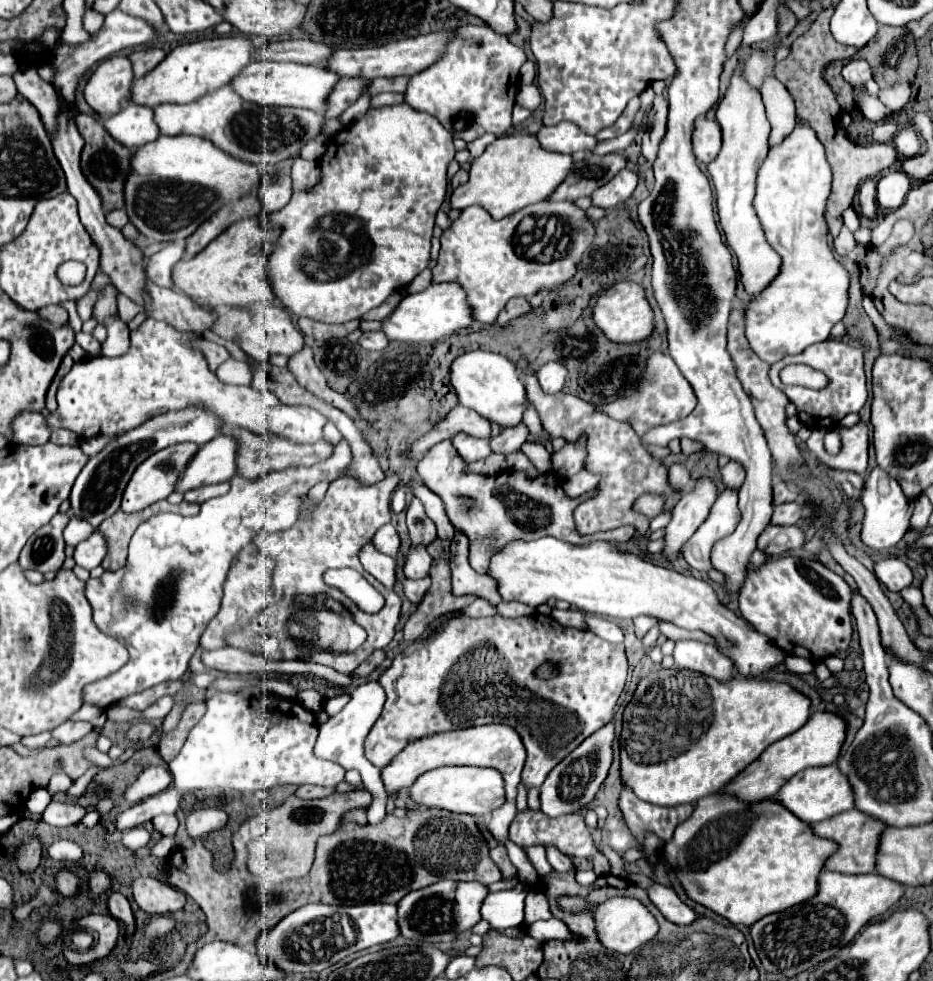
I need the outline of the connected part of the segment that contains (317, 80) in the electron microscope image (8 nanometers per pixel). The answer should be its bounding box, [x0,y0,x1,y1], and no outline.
[231,61,341,115]

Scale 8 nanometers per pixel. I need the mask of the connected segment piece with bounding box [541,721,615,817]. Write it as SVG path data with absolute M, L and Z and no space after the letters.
M609 721L605 727L601 727L601 731L589 735L547 775L545 783L541 785L541 811L545 815L559 817L569 813L579 813L593 801L613 761L613 739L615 739L615 723Z

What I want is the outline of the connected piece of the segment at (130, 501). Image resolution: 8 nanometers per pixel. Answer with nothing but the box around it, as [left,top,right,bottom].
[121,443,199,513]

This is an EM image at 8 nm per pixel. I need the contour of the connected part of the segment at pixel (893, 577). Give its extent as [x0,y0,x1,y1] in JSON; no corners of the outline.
[875,557,913,591]

